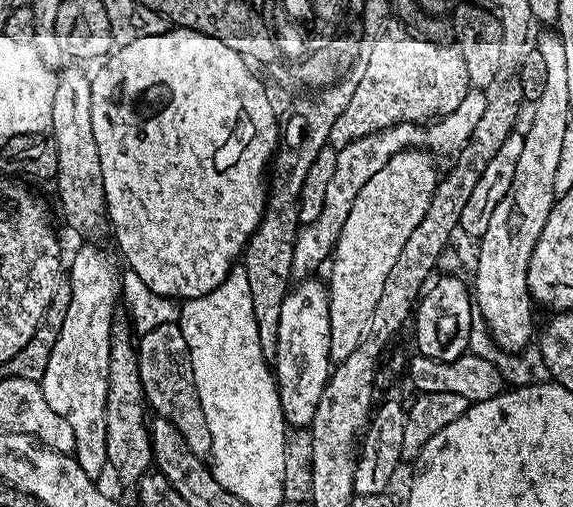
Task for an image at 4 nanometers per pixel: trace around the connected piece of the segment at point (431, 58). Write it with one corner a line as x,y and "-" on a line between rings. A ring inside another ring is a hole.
387,21
368,47
368,69
348,108
332,124
329,145
341,148
401,122
426,124
440,119
451,114
471,88
468,68
464,68
464,56
460,56
457,45
436,46
415,36
401,21

